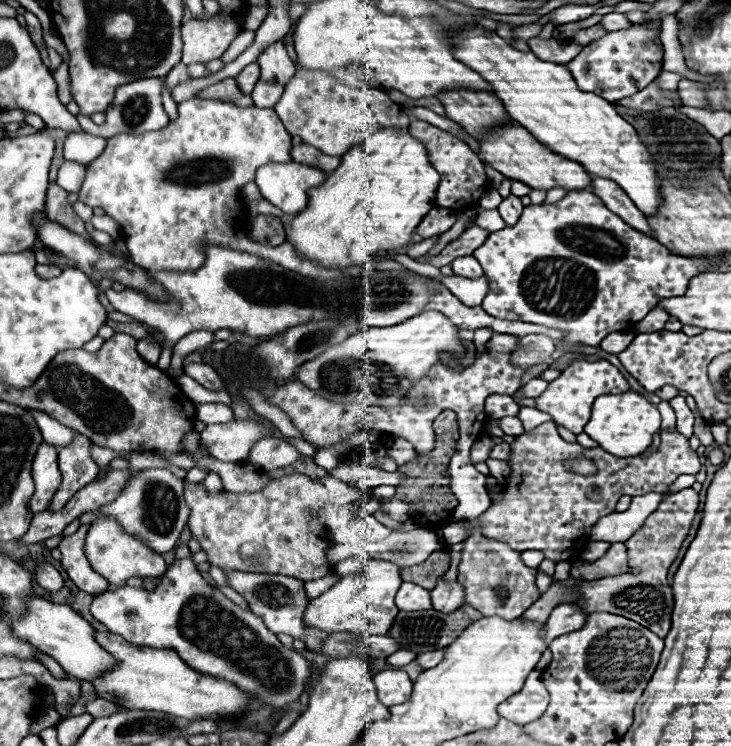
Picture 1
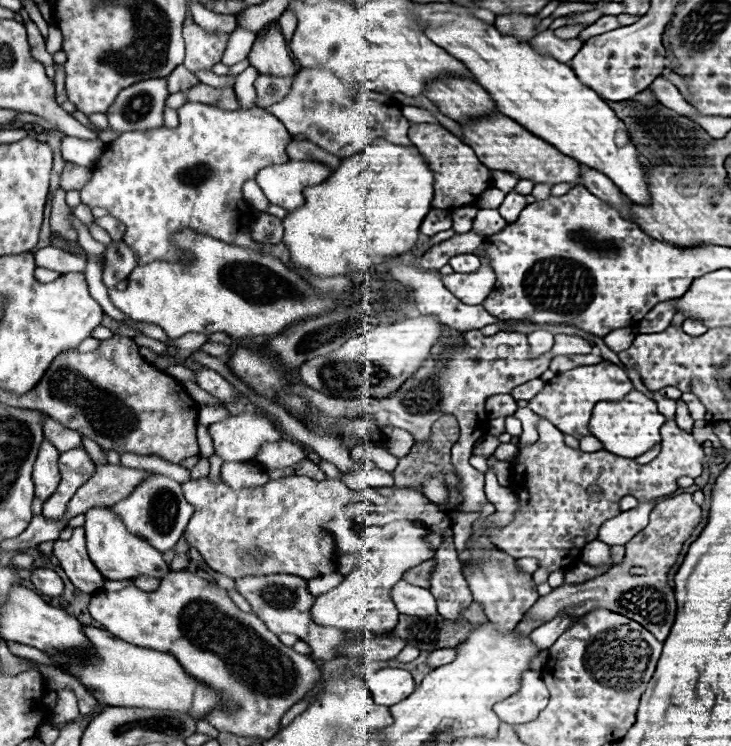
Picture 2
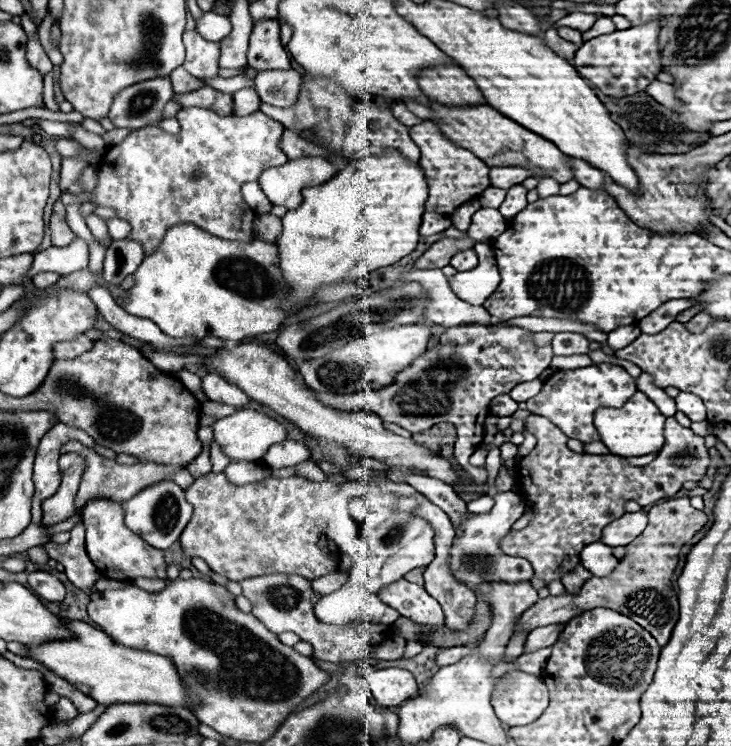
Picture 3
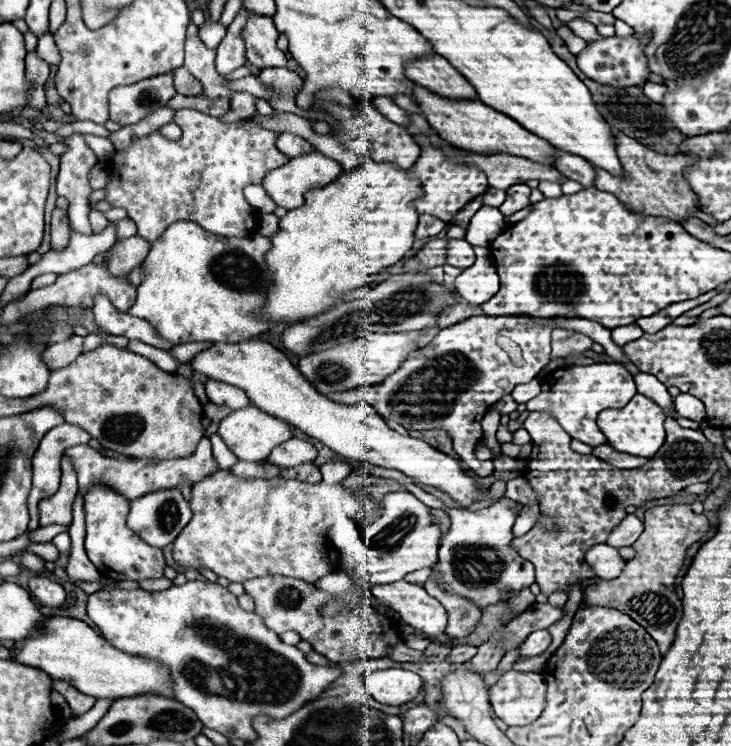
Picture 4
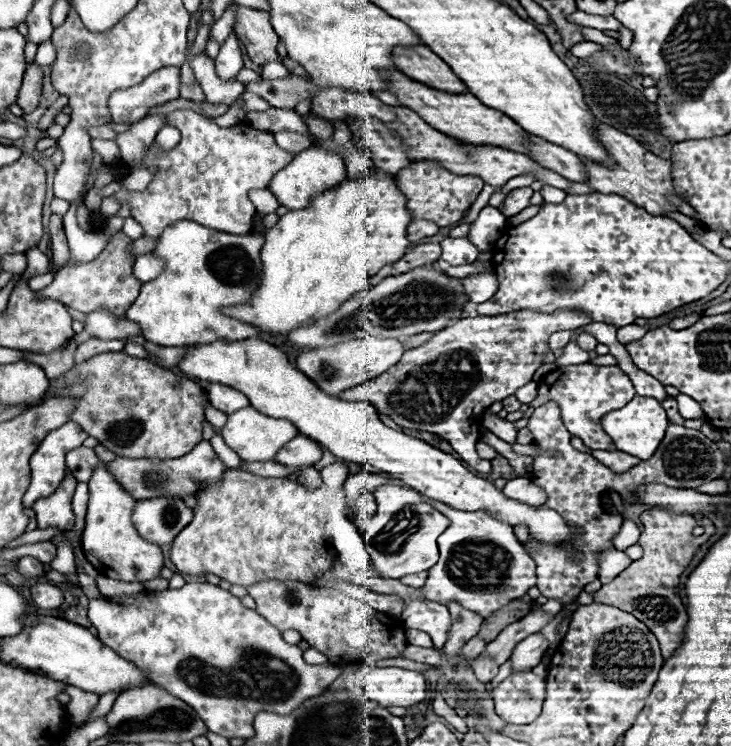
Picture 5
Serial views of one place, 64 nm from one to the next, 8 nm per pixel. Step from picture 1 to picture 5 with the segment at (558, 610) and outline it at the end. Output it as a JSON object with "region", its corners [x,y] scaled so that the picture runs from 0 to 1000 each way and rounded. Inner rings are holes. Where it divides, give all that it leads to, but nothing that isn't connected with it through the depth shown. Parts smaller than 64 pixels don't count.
{"region":[[[728,850],[720,858],[714,858],[703,869],[703,874],[698,879],[700,901],[706,901],[706,898],[728,898],[741,885],[747,869],[750,869],[750,858],[741,855],[739,850]]]}

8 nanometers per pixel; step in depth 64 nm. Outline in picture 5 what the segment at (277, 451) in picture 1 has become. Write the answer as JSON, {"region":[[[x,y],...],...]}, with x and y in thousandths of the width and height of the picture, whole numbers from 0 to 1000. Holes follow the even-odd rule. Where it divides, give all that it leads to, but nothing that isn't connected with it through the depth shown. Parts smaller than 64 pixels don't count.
{"region":[[[405,584],[378,609],[375,619],[383,619],[391,625],[427,625],[438,614],[440,614],[440,601],[435,592],[427,592],[427,587]]]}

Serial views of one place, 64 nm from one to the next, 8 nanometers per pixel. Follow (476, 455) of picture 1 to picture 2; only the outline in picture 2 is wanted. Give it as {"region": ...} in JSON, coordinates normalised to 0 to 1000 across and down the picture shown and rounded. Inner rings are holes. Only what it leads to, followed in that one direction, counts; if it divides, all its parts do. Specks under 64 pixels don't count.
{"region":[[[665,584],[659,592],[654,592],[648,598],[648,609],[659,609],[659,611],[670,611],[676,609],[676,603],[684,598],[684,587],[681,584]]]}

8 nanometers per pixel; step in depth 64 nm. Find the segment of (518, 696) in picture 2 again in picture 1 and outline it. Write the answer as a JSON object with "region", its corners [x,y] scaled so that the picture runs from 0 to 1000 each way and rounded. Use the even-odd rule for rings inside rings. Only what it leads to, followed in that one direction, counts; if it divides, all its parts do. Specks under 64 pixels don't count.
{"region":[[[728,898],[717,914],[717,922],[711,928],[700,930],[692,941],[681,944],[679,952],[687,962],[692,962],[698,968],[722,971],[722,968],[731,968],[733,962],[739,962],[739,957],[744,957],[750,941],[752,941],[752,936],[741,917],[739,901]]]}

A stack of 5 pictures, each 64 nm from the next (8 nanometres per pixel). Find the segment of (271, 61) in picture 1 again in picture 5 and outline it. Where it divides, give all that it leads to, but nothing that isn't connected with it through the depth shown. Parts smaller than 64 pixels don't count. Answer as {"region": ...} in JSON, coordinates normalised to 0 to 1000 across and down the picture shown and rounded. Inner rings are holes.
{"region":[[[317,5],[317,11],[320,11],[320,40],[326,51],[334,56],[342,80],[356,88],[369,80],[383,80],[378,70],[380,46],[369,32],[367,16],[337,11],[328,5]]]}

